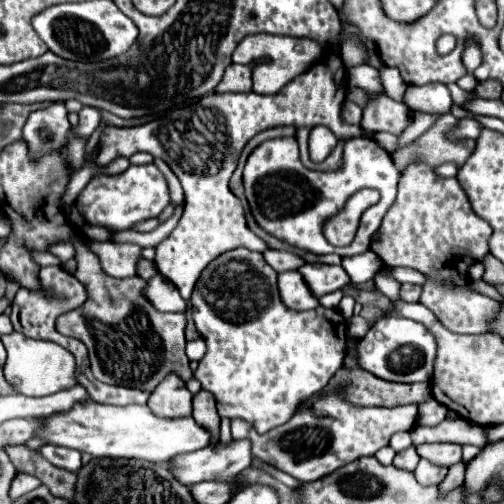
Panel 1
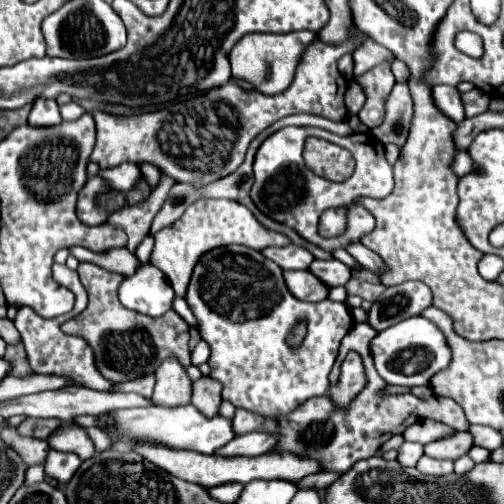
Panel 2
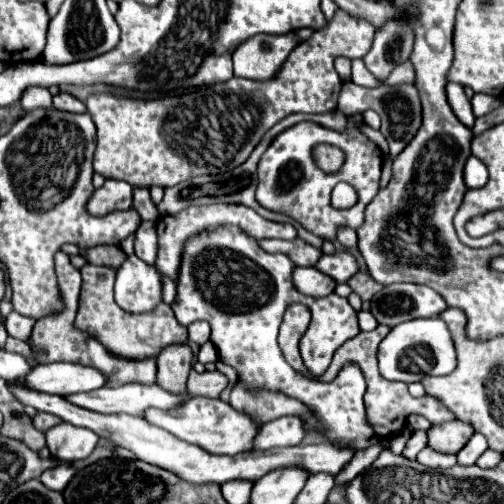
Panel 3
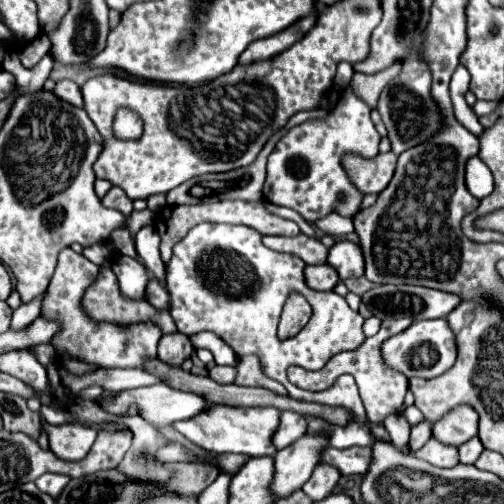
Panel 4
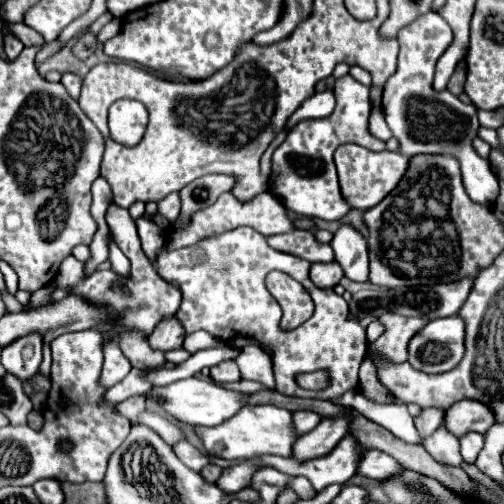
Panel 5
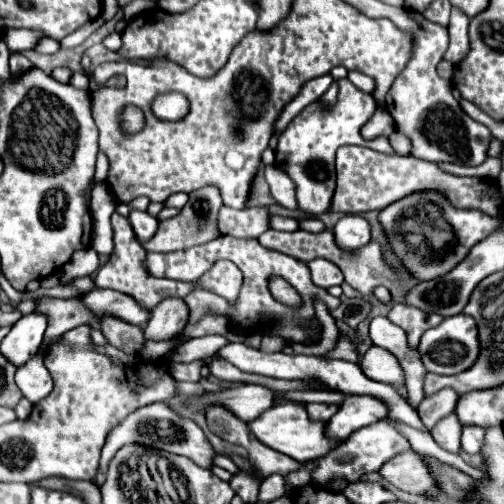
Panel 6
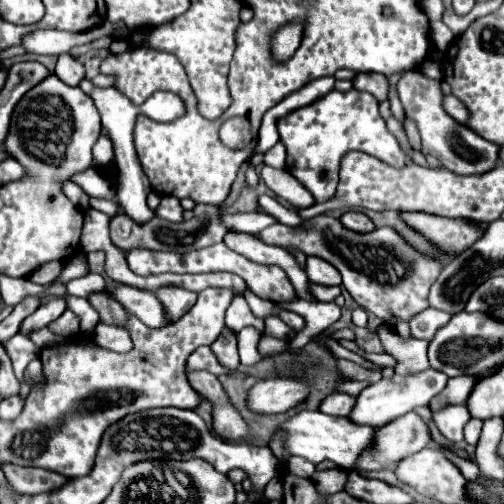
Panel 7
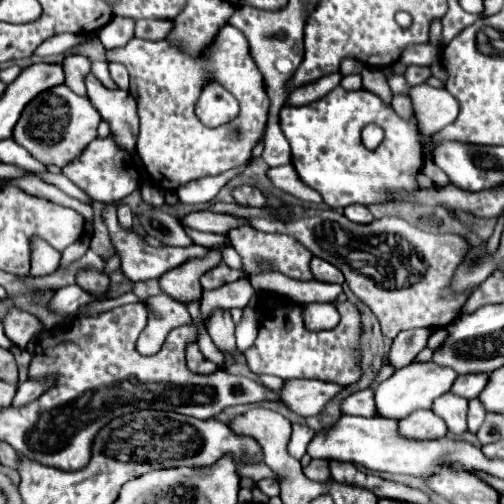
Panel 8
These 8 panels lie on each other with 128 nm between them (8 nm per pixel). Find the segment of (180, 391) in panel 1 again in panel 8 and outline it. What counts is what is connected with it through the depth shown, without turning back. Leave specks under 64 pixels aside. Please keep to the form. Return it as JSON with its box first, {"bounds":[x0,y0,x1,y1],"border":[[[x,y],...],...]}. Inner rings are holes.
{"bounds":[160,248,220,304],"border":[[[212,248],[212,256],[206,256],[204,260],[188,260],[184,266],[174,268],[160,276],[160,288],[164,294],[170,298],[182,302],[182,304],[192,304],[200,300],[202,288],[200,288],[200,276],[220,264],[220,254],[218,248]]]}

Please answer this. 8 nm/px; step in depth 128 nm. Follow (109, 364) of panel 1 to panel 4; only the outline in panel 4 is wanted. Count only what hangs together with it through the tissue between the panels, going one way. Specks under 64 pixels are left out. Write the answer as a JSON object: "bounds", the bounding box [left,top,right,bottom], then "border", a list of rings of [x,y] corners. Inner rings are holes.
{"bounds":[82,266,178,334],"border":[[[100,266],[100,272],[96,276],[96,280],[86,288],[84,292],[84,298],[82,298],[82,308],[86,312],[86,316],[90,320],[96,320],[96,322],[108,322],[108,324],[116,324],[118,328],[122,330],[128,330],[132,324],[140,324],[140,322],[152,322],[156,326],[160,326],[162,334],[174,334],[178,332],[176,330],[176,324],[170,316],[168,310],[158,310],[154,308],[152,304],[144,302],[144,300],[124,300],[120,296],[120,290],[118,290],[118,280],[112,272],[110,266]]]}

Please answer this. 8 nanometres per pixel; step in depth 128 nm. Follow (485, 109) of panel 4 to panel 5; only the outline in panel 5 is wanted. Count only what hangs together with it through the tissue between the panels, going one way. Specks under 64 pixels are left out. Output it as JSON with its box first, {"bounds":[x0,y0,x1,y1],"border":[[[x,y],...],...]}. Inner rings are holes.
{"bounds":[382,12,499,206],"border":[[[428,12],[428,16],[420,16],[420,20],[414,20],[412,24],[408,24],[408,28],[400,30],[400,54],[398,54],[398,70],[386,80],[384,84],[384,94],[382,94],[382,110],[384,110],[384,118],[388,122],[388,128],[392,130],[394,138],[400,142],[400,152],[404,156],[416,156],[416,154],[452,154],[460,160],[460,168],[462,168],[462,180],[464,180],[464,188],[470,199],[476,203],[491,206],[499,195],[499,183],[496,176],[490,170],[490,164],[486,158],[480,158],[474,148],[472,148],[472,140],[476,138],[476,128],[478,124],[478,108],[474,104],[464,104],[460,102],[454,94],[450,94],[448,90],[436,92],[432,88],[432,80],[434,80],[434,64],[440,58],[440,54],[448,48],[448,44],[452,42],[452,30],[450,26],[444,22],[443,18],[436,16],[434,12]]]}

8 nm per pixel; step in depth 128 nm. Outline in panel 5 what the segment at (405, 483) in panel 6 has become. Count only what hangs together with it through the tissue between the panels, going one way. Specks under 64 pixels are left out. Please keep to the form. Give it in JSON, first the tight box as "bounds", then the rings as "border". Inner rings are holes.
{"bounds":[358,450,402,480],"border":[[[366,450],[360,456],[358,462],[358,474],[374,478],[374,480],[386,480],[386,476],[392,476],[400,472],[402,466],[392,460],[392,456],[380,452],[380,450]]]}

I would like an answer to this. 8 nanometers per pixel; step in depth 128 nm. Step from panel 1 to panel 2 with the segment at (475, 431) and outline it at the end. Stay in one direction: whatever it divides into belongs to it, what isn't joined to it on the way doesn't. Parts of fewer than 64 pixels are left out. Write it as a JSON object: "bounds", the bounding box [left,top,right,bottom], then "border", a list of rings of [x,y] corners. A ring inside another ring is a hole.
{"bounds":[404,420,456,446],"border":[[[418,420],[416,424],[412,424],[410,428],[406,428],[404,432],[404,438],[408,442],[418,442],[422,446],[434,442],[434,440],[440,440],[440,438],[446,438],[446,436],[452,436],[456,434],[456,430],[448,424],[442,424],[442,422],[436,422],[436,420]]]}

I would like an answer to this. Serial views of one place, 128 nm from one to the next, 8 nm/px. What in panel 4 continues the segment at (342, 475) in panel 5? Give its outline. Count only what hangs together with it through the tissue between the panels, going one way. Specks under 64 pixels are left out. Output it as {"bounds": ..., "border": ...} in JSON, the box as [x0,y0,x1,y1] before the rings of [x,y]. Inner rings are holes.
{"bounds":[304,464,340,500],"border":[[[318,464],[318,468],[312,472],[310,480],[304,484],[304,494],[312,500],[324,500],[332,494],[332,488],[338,484],[340,472],[334,466]]]}

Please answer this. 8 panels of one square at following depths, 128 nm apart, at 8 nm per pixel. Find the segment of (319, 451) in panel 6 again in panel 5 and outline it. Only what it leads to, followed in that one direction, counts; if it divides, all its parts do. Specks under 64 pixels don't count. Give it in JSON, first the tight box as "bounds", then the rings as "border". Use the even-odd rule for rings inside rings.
{"bounds":[194,406,296,460],"border":[[[244,406],[236,416],[218,426],[194,426],[196,436],[212,456],[228,460],[248,460],[258,456],[290,456],[296,436],[292,436],[292,412],[278,406]]]}

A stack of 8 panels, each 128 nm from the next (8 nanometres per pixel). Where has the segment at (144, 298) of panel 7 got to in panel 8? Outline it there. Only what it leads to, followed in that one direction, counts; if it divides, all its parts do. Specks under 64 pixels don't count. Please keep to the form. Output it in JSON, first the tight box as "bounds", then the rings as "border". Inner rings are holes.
{"bounds":[138,294,192,354],"border":[[[166,294],[150,296],[144,304],[148,308],[148,324],[142,330],[142,346],[138,346],[138,350],[142,354],[156,354],[172,328],[180,324],[190,324],[192,320],[188,308]]]}

